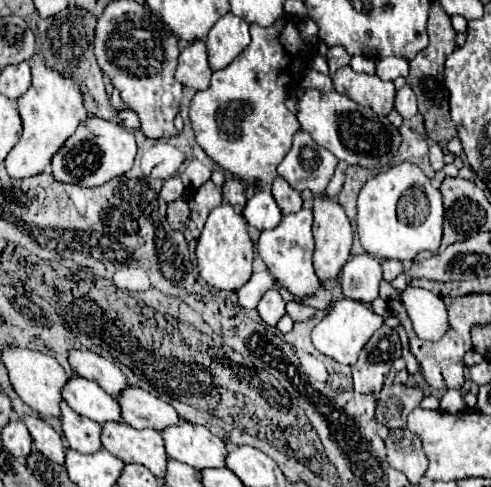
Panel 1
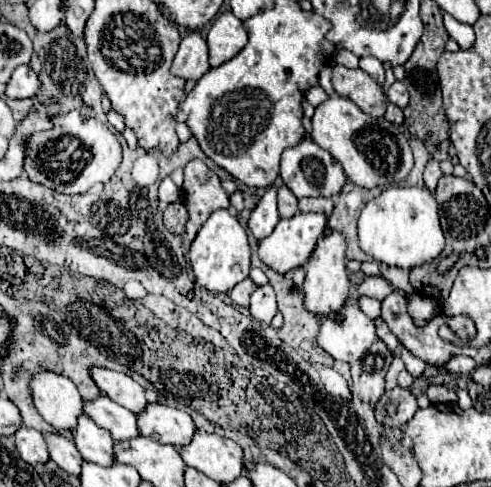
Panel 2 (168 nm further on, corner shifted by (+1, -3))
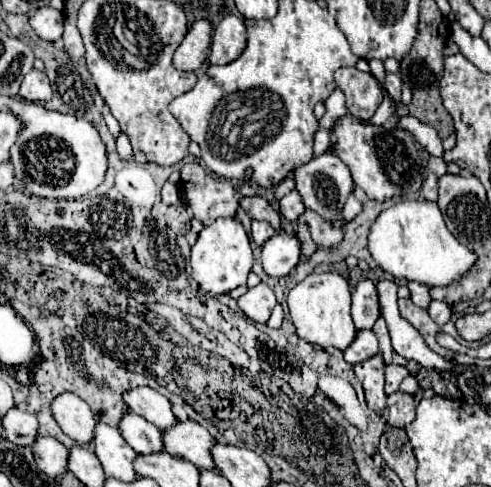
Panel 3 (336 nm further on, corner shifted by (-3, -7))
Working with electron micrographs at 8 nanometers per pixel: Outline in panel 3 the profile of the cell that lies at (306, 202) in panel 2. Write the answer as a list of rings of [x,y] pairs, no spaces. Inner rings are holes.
[[[305,213],[305,221],[309,225],[309,231],[311,231],[311,237],[317,245],[325,247],[325,249],[331,249],[335,247],[341,237],[343,237],[343,229],[341,227],[331,227],[325,219],[321,219],[321,215],[317,213]]]

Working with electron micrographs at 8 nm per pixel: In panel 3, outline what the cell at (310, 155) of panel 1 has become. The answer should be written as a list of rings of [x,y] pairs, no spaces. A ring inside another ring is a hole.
[[[331,151],[319,155],[319,157],[313,157],[311,161],[299,165],[293,171],[293,181],[295,181],[295,189],[303,197],[305,207],[317,211],[325,221],[333,221],[333,219],[339,217],[339,211],[341,211],[343,203],[347,201],[347,197],[353,191],[353,181],[351,181],[349,167]]]

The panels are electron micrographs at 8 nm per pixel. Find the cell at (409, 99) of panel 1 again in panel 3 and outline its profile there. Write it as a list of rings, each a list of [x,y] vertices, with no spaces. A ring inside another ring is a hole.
[[[387,73],[387,77],[385,77],[385,87],[387,87],[389,95],[399,103],[399,101],[401,101],[401,79],[399,79],[399,75]]]

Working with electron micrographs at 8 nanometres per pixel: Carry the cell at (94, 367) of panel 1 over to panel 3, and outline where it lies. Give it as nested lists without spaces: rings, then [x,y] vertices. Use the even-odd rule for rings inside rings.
[[[151,387],[127,389],[123,391],[123,401],[129,407],[129,411],[145,417],[149,423],[153,423],[159,429],[171,427],[171,423],[177,421],[167,397],[153,391]]]

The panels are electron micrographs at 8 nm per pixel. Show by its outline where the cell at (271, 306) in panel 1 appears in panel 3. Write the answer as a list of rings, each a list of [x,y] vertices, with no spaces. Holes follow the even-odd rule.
[[[259,283],[257,287],[249,289],[239,301],[239,307],[243,309],[243,313],[255,321],[255,323],[267,323],[269,317],[271,317],[271,311],[277,303],[275,299],[275,293],[269,285],[265,283]]]

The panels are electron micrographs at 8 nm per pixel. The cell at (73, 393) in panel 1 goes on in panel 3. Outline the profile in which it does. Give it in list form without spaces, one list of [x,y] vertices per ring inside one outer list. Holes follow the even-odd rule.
[[[127,411],[119,421],[119,431],[123,439],[137,451],[137,453],[151,453],[151,451],[163,451],[161,443],[161,431],[139,417],[137,413]]]

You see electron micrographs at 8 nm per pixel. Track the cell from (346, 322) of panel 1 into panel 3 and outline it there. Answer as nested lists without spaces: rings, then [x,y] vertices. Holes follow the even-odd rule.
[[[361,329],[357,331],[355,335],[355,341],[343,351],[343,359],[351,365],[359,363],[359,361],[365,361],[373,355],[379,353],[379,345],[377,345],[377,337],[373,335],[371,329]]]

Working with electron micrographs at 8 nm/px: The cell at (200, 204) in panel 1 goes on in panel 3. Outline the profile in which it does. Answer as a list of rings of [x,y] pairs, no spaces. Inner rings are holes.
[[[197,161],[185,163],[181,169],[181,183],[195,219],[203,225],[213,223],[217,217],[233,217],[239,209],[239,197],[235,195],[233,185],[209,173]]]

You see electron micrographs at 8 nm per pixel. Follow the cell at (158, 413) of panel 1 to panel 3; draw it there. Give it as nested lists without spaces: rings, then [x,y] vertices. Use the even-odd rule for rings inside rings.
[[[191,419],[177,421],[163,431],[165,451],[191,461],[199,469],[215,469],[211,463],[211,443],[215,443],[215,439],[209,435],[209,431]]]

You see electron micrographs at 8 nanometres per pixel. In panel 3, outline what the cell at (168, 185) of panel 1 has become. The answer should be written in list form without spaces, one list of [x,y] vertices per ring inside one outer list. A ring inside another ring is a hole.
[[[167,181],[167,183],[163,185],[161,199],[163,199],[165,205],[175,205],[175,203],[179,203],[179,201],[181,201],[181,197],[179,197],[179,189],[177,189],[173,183]]]

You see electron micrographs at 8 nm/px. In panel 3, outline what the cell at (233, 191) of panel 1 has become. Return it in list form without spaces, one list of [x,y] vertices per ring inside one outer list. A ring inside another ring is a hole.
[[[243,197],[241,199],[241,207],[245,209],[245,213],[251,217],[251,219],[257,219],[257,221],[267,221],[271,223],[273,229],[279,229],[281,223],[279,223],[279,213],[267,203],[265,197]]]

